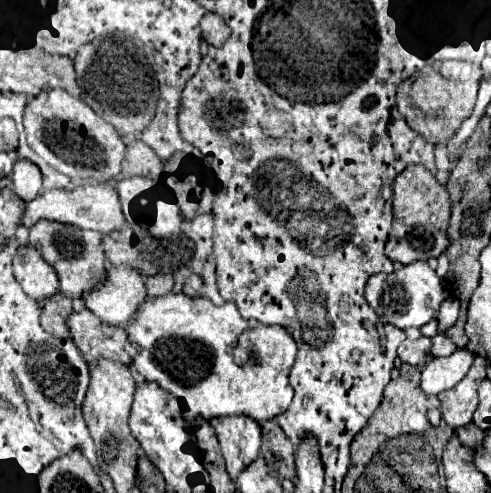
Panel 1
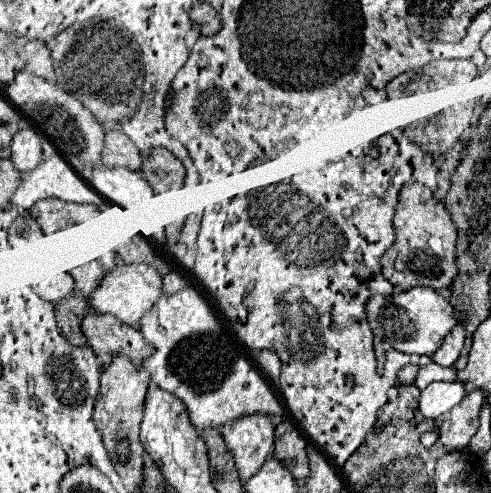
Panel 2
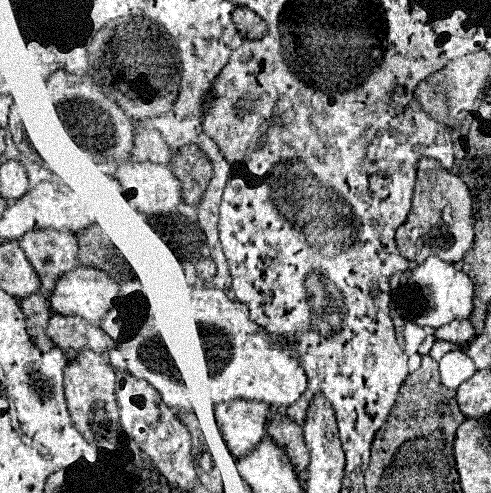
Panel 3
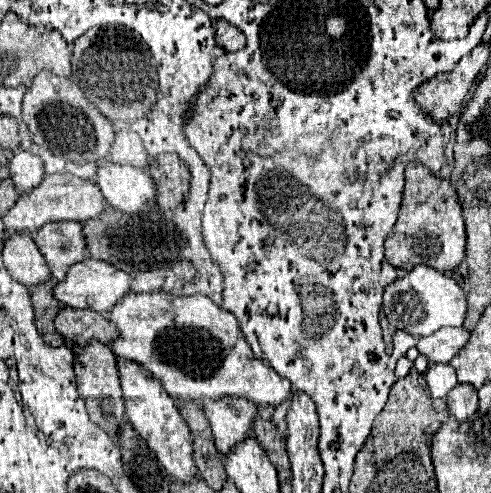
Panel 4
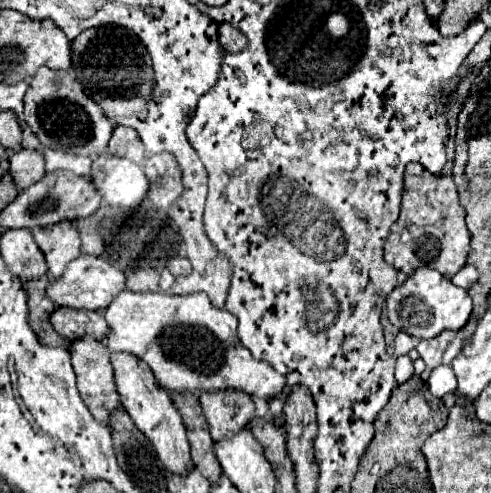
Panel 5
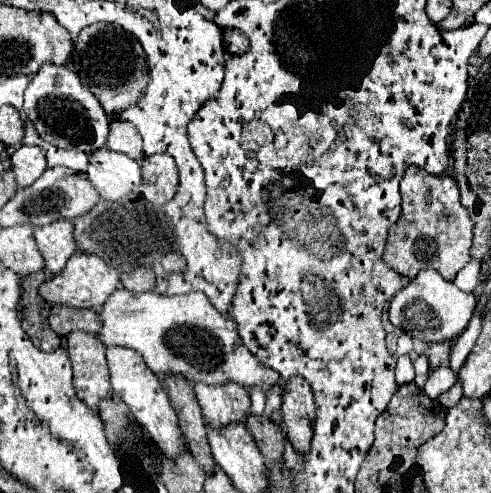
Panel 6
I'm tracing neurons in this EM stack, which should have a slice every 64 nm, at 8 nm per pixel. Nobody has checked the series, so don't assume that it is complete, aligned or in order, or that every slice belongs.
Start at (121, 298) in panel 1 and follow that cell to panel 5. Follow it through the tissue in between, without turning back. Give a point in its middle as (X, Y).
(90, 284)

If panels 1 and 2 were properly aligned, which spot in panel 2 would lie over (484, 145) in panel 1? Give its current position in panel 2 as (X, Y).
(483, 163)

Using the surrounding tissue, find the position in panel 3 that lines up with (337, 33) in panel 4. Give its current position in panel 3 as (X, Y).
(353, 26)

